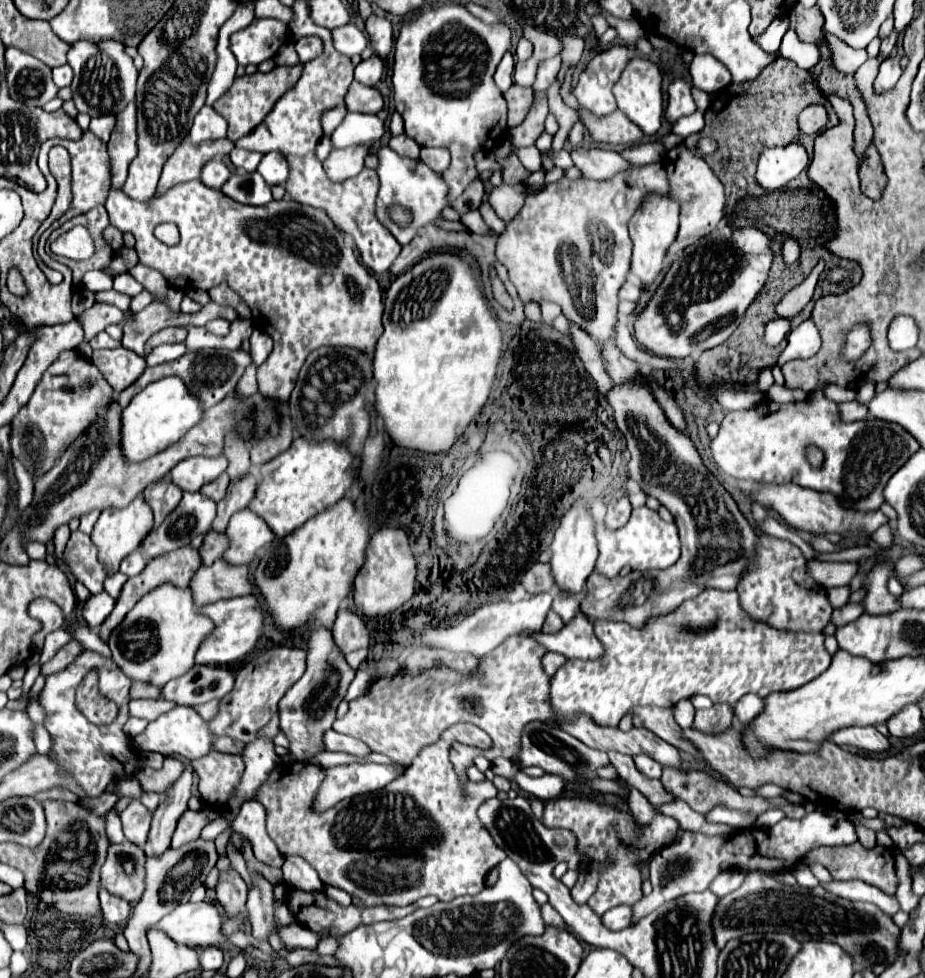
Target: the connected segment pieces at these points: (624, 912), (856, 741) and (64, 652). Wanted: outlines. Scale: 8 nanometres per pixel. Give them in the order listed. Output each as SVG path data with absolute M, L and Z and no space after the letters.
M620 905L616 909L610 909L608 913L602 915L602 921L604 925L608 925L608 929L612 931L620 931L620 929L626 929L632 925L632 907L628 905Z
M844 727L830 735L836 745L856 745L868 751L886 751L890 747L888 739L876 727Z
M72 639L68 645L64 645L56 655L54 655L54 659L52 661L48 661L48 663L44 663L42 665L42 675L50 675L50 673L56 673L56 671L60 671L60 669L66 669L66 665L70 665L80 653L84 651L84 645L80 643L80 641L76 641L76 639Z

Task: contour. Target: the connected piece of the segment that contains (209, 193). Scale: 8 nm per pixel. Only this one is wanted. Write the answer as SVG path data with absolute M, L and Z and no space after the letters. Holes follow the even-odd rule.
M188 181L174 185L164 195L156 195L144 205L130 199L122 189L110 189L106 199L106 211L110 215L110 225L120 231L128 231L136 237L136 251L140 263L150 265L164 273L168 283L178 289L204 289L210 291L222 281L236 291L242 301L252 311L254 325L268 327L262 329L274 339L274 351L258 367L258 387L260 393L274 399L288 399L298 371L306 357L322 345L352 345L356 349L372 349L382 333L382 291L378 281L368 273L368 269L358 263L354 249L346 245L344 233L332 223L332 219L316 207L302 205L294 199L270 201L264 207L240 205L230 197L224 197L218 189L206 187L202 181ZM160 223L176 223L180 229L180 241L172 247L154 237L154 229Z

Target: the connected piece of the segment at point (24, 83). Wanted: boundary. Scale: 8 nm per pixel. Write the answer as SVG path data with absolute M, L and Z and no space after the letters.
M16 47L6 49L6 81L8 81L10 97L14 101L22 101L28 107L42 107L44 103L54 99L58 93L58 89L52 81L52 69L48 65L44 65L40 59L32 57Z

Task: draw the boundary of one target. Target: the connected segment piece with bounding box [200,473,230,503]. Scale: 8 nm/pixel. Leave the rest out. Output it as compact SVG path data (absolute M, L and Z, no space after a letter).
M222 473L216 481L212 481L212 483L208 483L208 485L204 485L202 489L200 489L200 493L202 495L206 495L206 497L210 497L212 501L220 501L224 495L226 495L226 487L228 487L228 475L226 473Z

